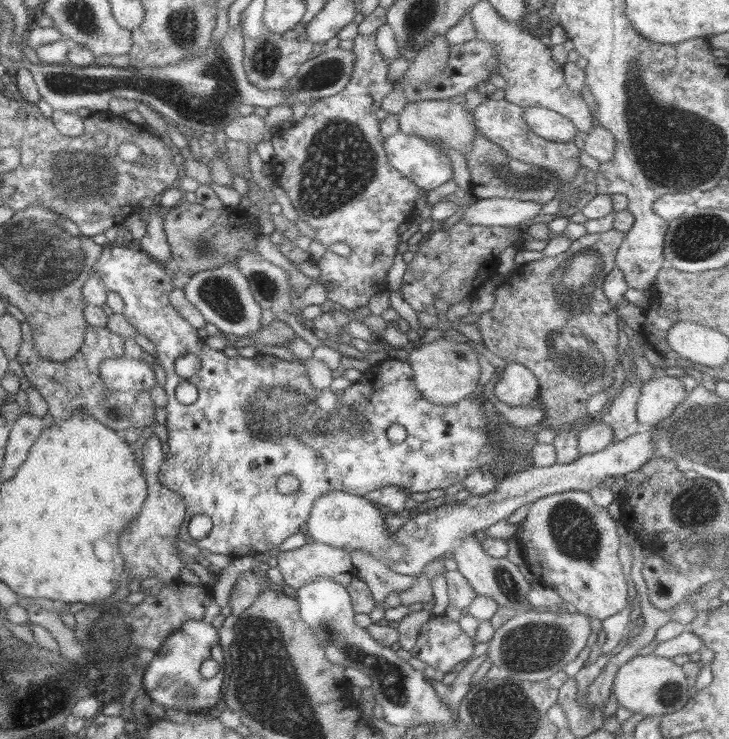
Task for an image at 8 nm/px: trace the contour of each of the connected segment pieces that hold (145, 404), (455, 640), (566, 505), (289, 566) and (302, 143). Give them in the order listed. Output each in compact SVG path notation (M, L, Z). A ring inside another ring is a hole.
M26 322L21 323L21 332L22 343L20 343L16 360L24 369L24 374L30 384L40 392L40 396L48 404L47 411L56 422L68 419L74 411L84 411L113 431L152 427L155 424L157 406L150 399L149 391L112 392L103 386L103 381L99 378L99 365L104 360L124 356L125 340L120 336L112 334L107 328L95 328L88 325L79 352L69 360L51 362L40 357L35 351L33 335Z
M444 616L430 619L420 627L416 645L410 651L412 657L426 662L443 675L456 664L470 660L474 646L474 639L464 633L459 623Z
M568 491L535 500L528 515L519 523L514 536L521 547L523 560L532 576L552 588L566 602L574 604L579 613L596 620L604 620L620 612L627 604L627 579L618 558L620 535L617 520L602 506L598 506L589 492Z
M308 541L297 549L280 551L277 559L277 566L284 576L284 585L296 590L306 584L311 584L310 580L318 580L318 578L330 578L330 580L336 580L337 584L348 587L355 575L348 552L337 549L336 546L322 544L322 542Z
M358 34L353 40L351 51L354 52L356 61L348 85L340 92L328 96L328 99L315 101L306 110L302 120L293 127L275 129L271 140L274 155L269 162L273 184L286 192L297 218L313 228L314 238L326 248L326 253L315 262L320 267L320 275L314 278L315 282L326 286L330 306L350 311L368 307L372 295L386 289L386 278L399 250L397 227L413 219L416 200L427 194L427 191L392 168L384 150L384 136L380 134L380 120L376 117L376 112L381 109L381 101L394 88L388 79L389 63L378 51L375 35ZM334 243L348 244L350 254L338 256L330 252L330 245Z

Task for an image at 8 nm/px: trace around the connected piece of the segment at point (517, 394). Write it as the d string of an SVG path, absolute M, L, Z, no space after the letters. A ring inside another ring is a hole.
M508 363L508 365L498 370L501 378L494 381L494 396L512 406L527 406L534 397L538 396L539 385L533 373L523 365Z

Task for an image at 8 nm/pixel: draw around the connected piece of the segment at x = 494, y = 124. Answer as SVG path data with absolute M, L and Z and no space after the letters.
M486 97L483 102L471 113L474 116L474 124L488 140L500 146L506 155L513 159L546 169L552 175L556 175L562 186L568 187L574 180L580 165L580 149L570 142L550 142L534 134L526 121L524 121L525 109L515 106L506 99L491 100Z

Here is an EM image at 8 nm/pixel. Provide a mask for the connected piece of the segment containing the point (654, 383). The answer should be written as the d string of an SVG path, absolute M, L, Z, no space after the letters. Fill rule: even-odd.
M679 377L652 378L641 386L637 402L637 419L640 424L656 426L667 419L687 397L683 380Z

